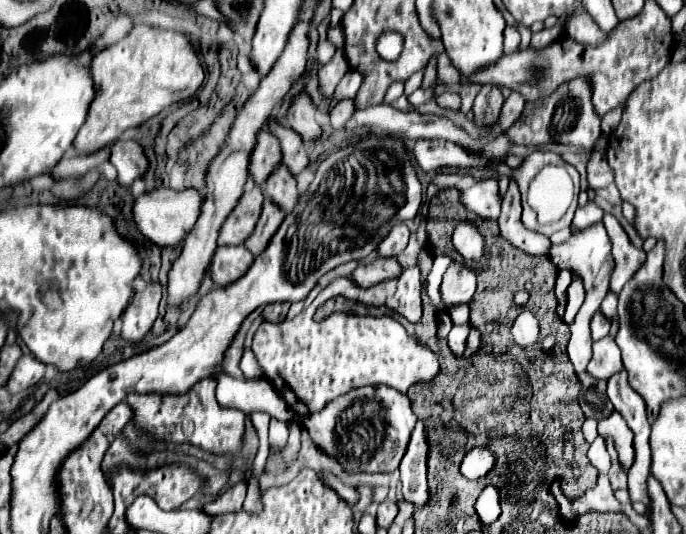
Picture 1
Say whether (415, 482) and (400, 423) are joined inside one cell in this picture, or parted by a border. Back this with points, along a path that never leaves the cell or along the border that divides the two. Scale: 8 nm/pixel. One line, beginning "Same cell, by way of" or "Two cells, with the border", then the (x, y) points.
Two cells, with the border (398, 470), (399, 464), (401, 463), (403, 456), (405, 455), (407, 444), (409, 443), (411, 434), (415, 429), (416, 423), (418, 422)

